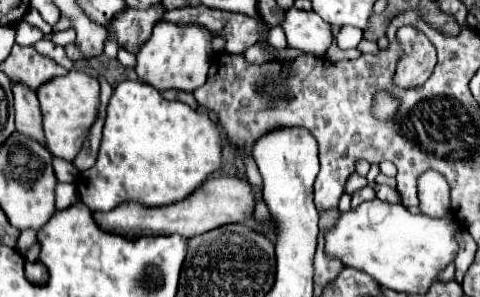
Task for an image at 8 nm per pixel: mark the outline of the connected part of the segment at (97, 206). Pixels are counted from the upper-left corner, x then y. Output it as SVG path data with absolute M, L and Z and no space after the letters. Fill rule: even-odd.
M125 80L113 90L107 104L97 162L79 174L83 186L77 190L91 212L105 212L127 200L165 206L189 196L219 166L221 138L207 114L199 114L183 102L165 100L157 88L145 82Z

